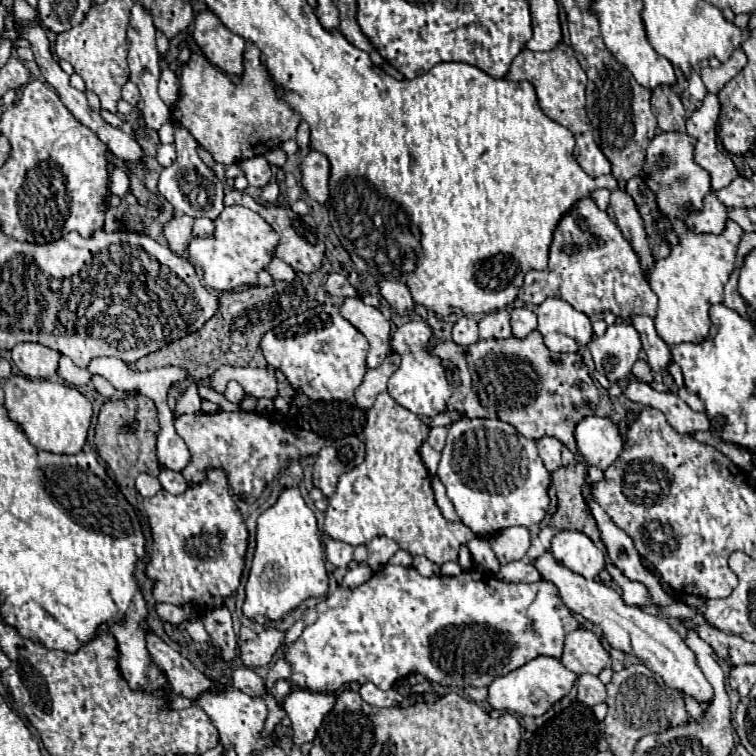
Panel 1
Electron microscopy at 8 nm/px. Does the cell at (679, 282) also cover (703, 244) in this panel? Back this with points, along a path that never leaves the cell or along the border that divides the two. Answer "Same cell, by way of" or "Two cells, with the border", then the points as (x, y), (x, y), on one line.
Same cell, by way of (695, 265)

